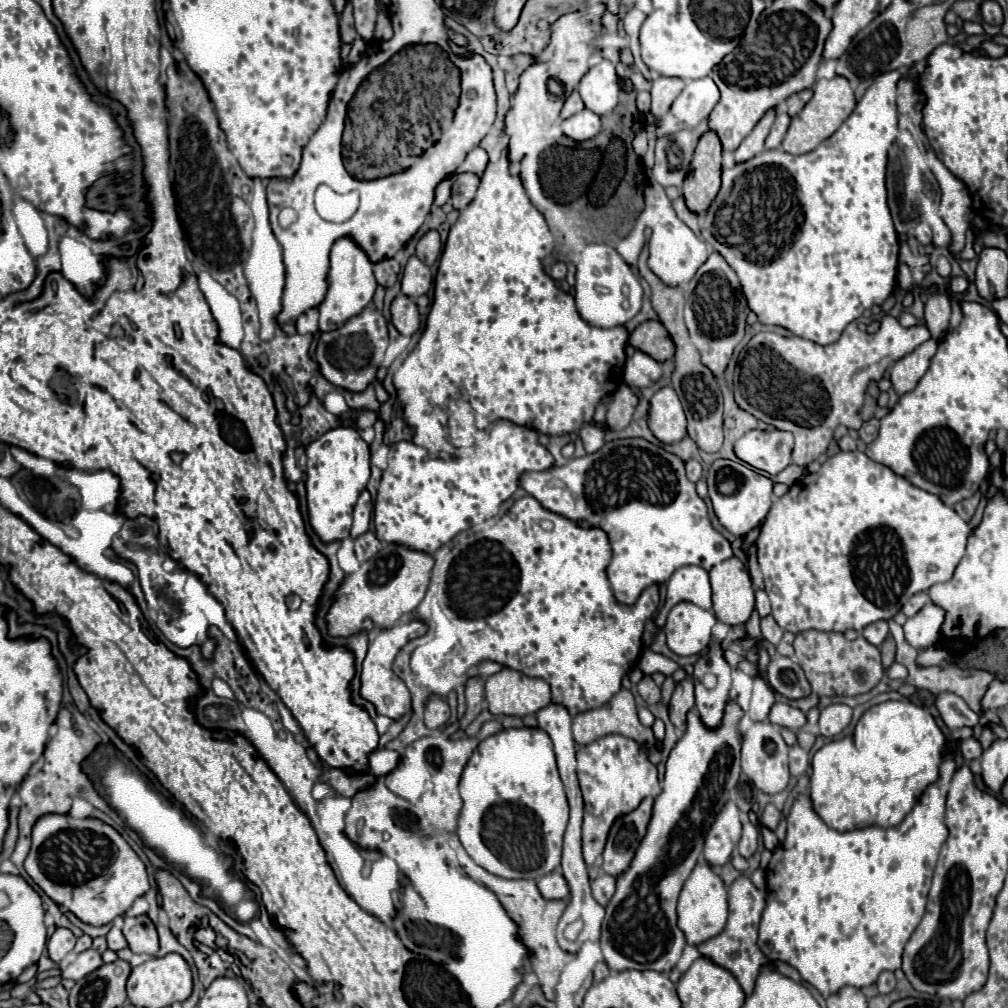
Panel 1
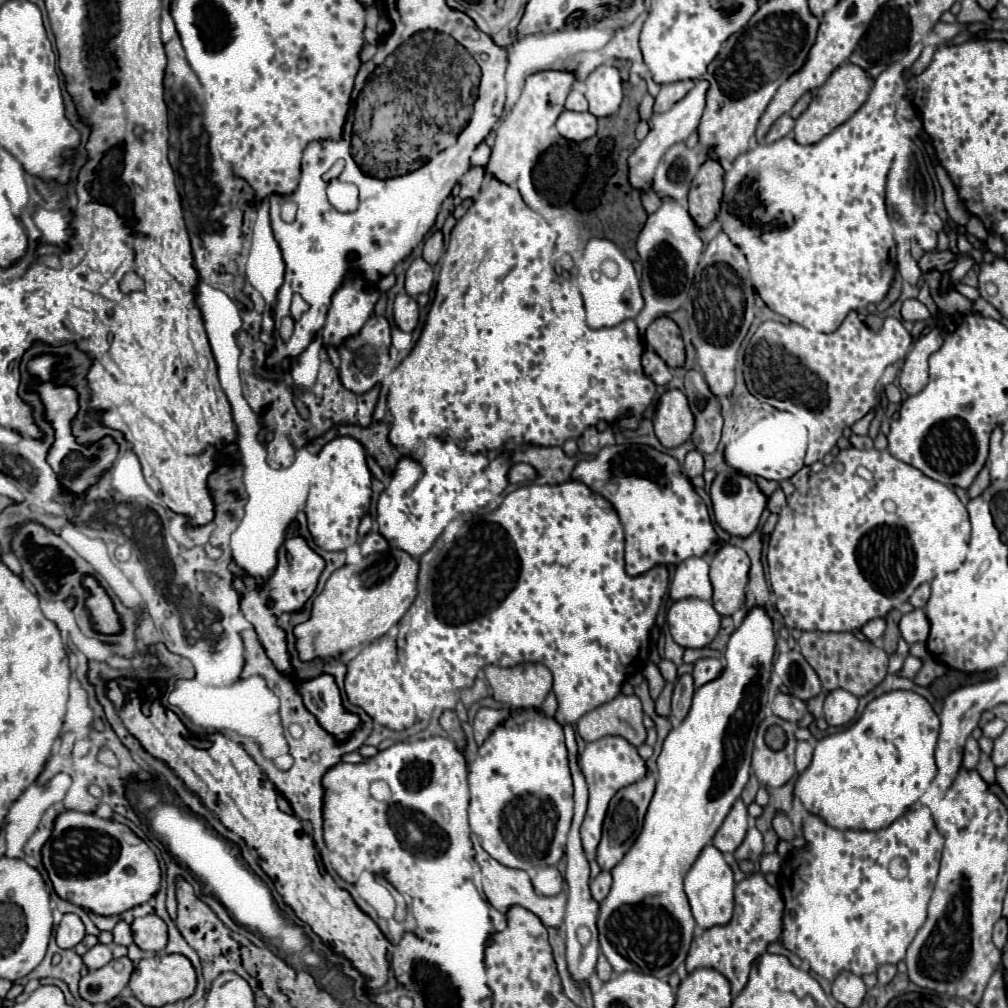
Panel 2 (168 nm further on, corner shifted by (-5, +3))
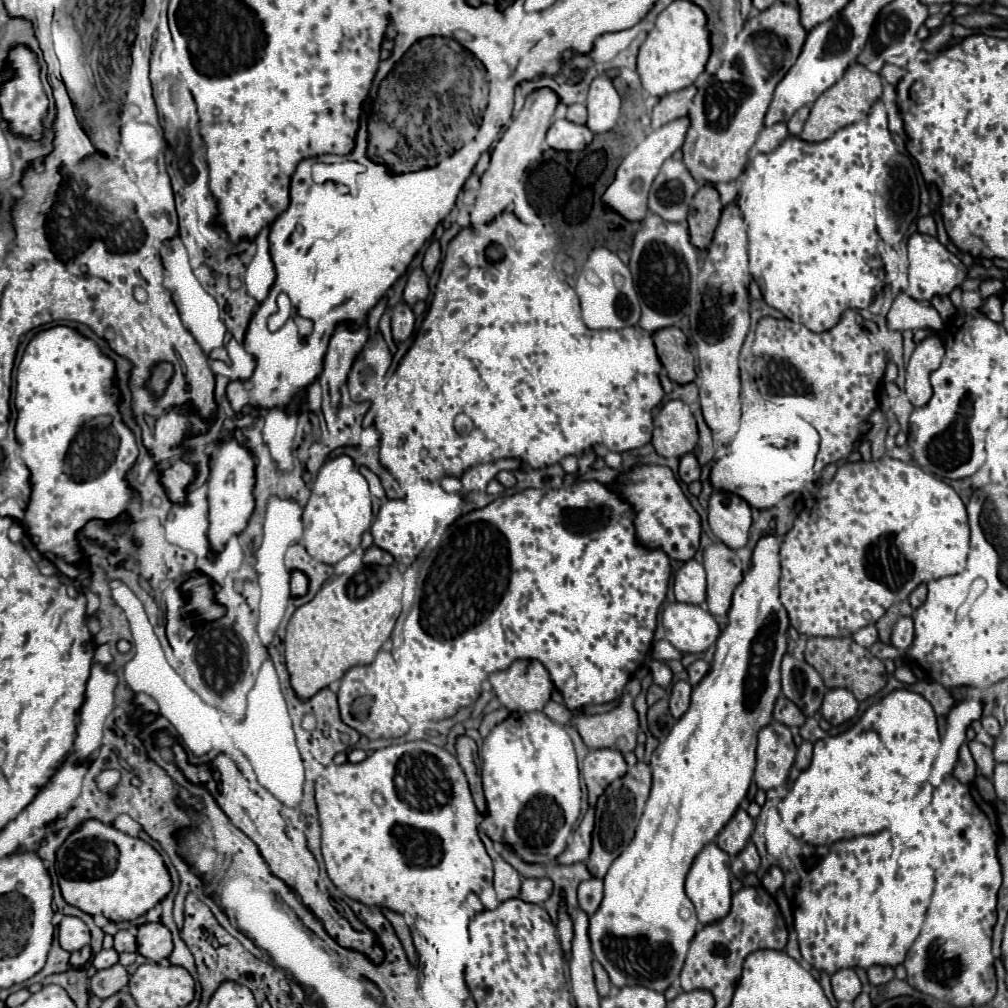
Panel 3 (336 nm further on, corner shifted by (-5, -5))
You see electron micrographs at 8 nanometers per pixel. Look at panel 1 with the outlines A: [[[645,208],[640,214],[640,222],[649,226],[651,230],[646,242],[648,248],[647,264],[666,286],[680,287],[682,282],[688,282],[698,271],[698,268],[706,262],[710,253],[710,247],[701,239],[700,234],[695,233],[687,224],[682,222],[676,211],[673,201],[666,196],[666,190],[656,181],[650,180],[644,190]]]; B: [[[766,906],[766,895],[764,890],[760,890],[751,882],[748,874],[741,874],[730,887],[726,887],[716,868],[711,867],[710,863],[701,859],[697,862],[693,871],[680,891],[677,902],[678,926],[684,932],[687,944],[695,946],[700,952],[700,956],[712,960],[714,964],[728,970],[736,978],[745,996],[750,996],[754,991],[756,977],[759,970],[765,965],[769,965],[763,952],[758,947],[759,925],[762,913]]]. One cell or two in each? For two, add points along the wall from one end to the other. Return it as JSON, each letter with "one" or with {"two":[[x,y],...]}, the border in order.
{"A":"one","B":{"two":[[727,887],[728,915],[723,928],[715,935],[695,946]]}}

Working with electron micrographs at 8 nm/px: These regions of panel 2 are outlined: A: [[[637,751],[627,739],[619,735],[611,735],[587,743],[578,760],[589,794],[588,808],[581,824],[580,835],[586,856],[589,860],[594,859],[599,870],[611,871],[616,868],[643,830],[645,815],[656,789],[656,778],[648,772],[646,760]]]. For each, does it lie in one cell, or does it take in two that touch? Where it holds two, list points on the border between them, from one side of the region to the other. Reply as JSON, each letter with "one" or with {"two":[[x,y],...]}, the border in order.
{"A":{"two":[[648,772],[635,783],[621,788],[610,800],[594,859]]}}

